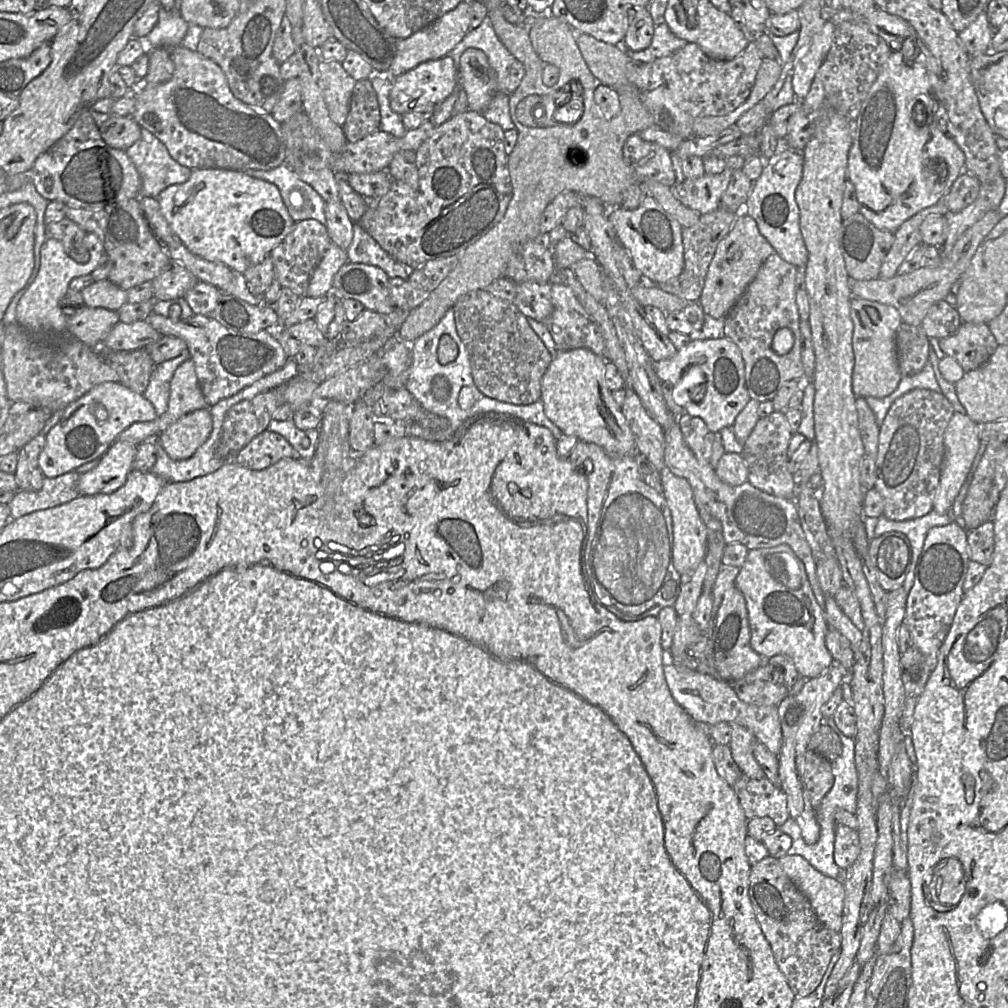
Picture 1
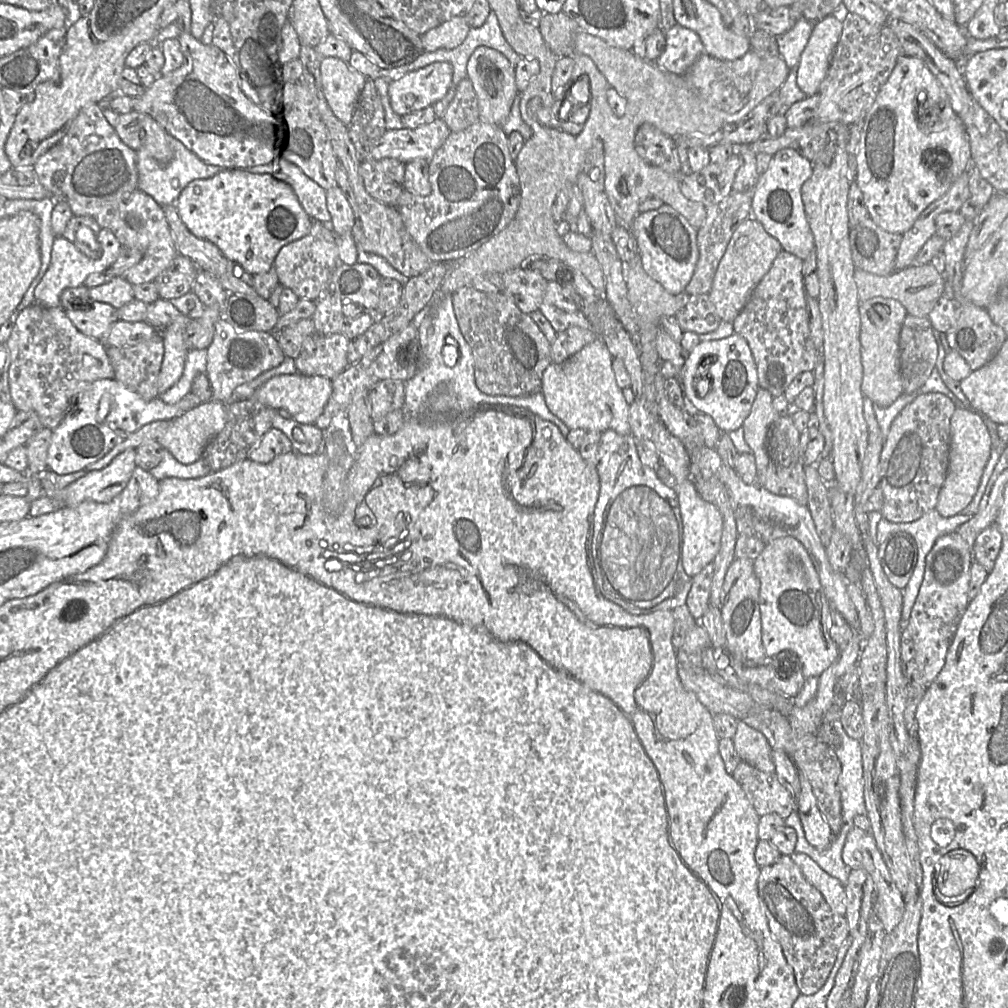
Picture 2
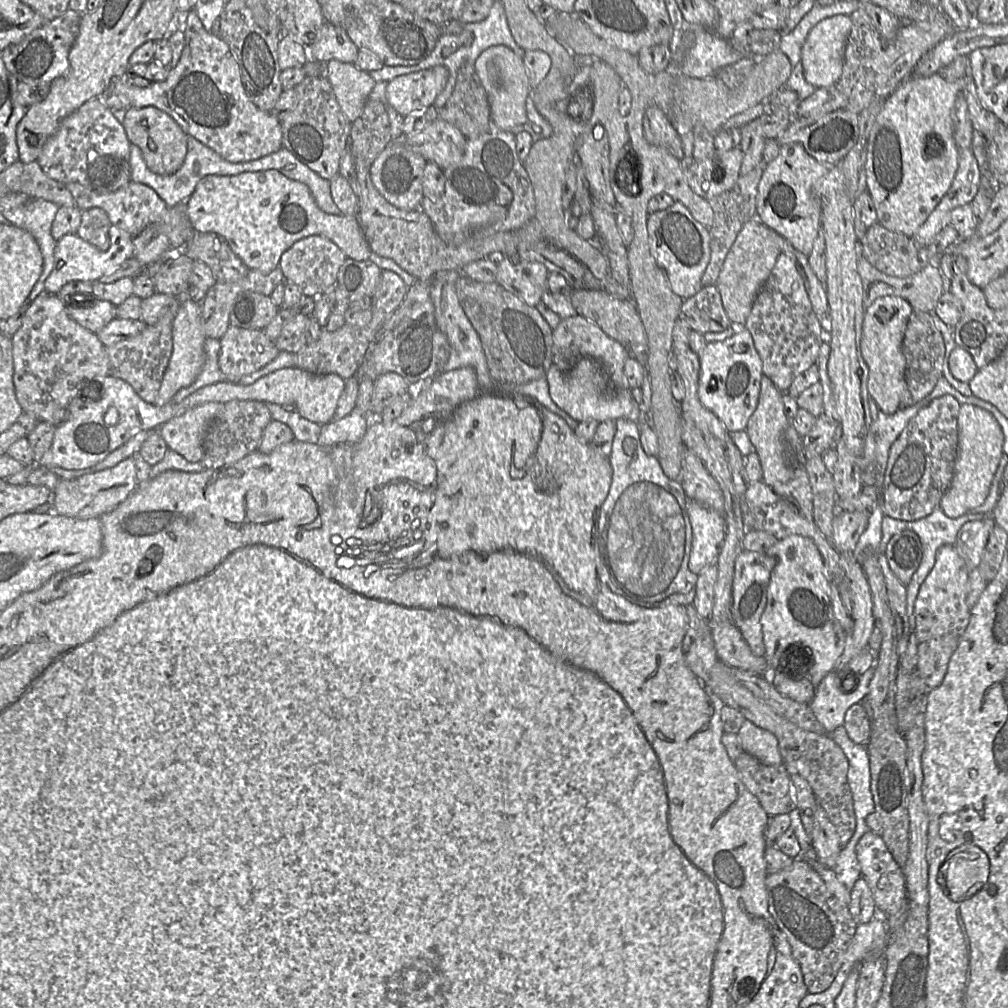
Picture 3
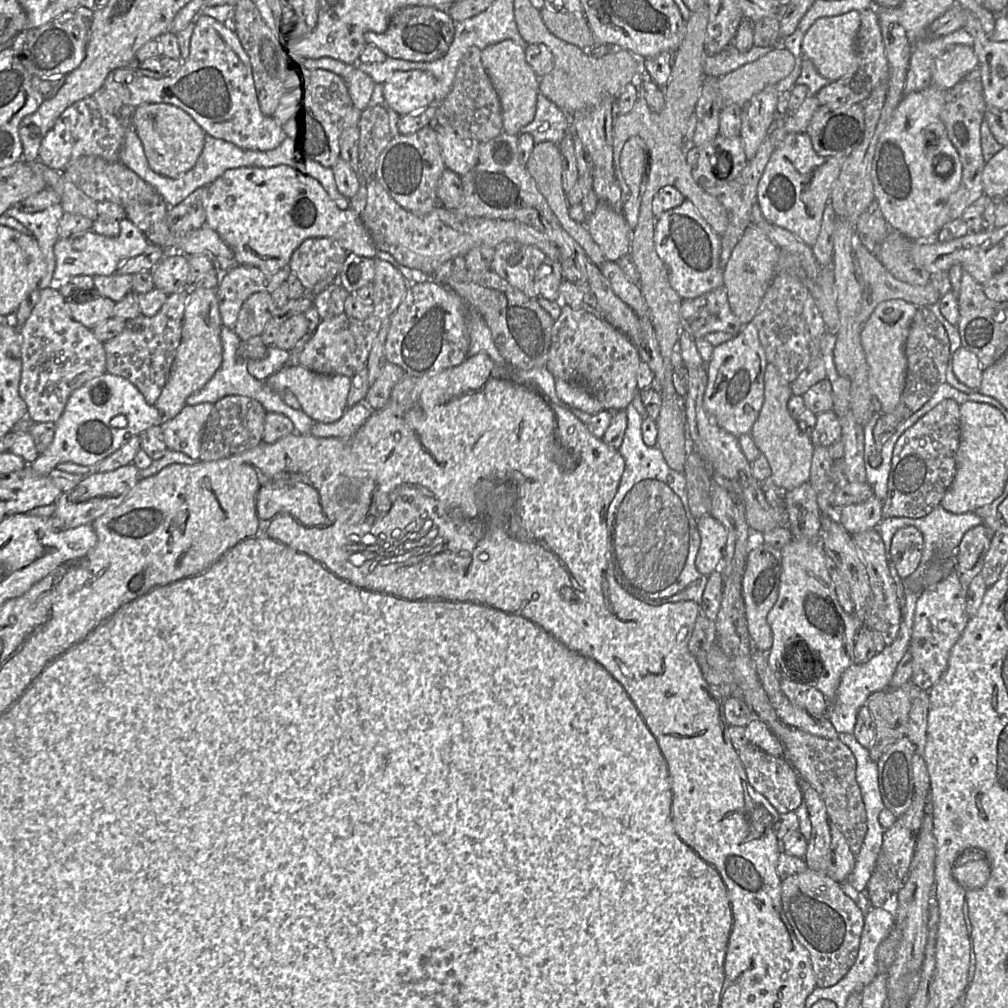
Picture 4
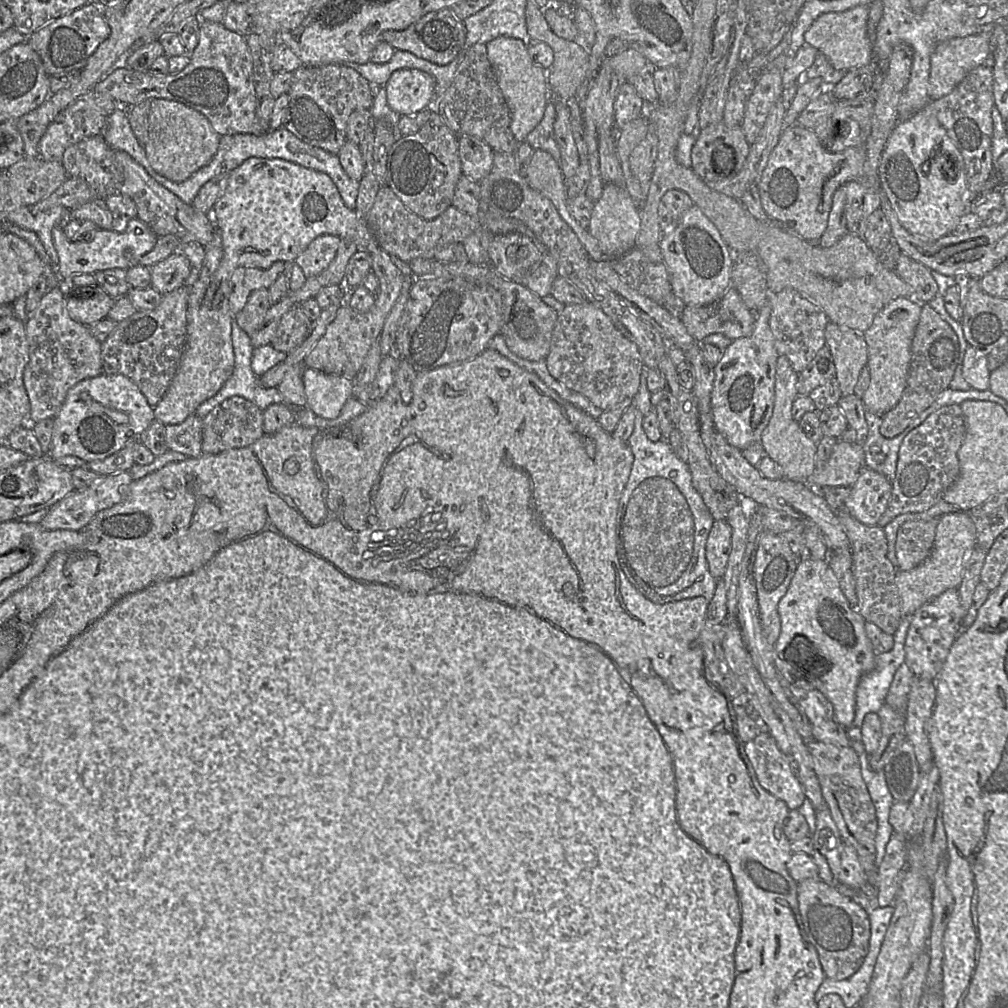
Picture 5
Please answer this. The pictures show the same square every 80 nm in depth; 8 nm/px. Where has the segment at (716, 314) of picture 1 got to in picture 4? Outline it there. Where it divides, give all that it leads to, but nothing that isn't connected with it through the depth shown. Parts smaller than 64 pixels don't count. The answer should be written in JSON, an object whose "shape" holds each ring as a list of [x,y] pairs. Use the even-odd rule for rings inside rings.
{"shape":[[[751,223],[735,245],[723,270],[723,286],[733,313],[741,323],[750,323],[775,275],[779,248],[757,225]]]}

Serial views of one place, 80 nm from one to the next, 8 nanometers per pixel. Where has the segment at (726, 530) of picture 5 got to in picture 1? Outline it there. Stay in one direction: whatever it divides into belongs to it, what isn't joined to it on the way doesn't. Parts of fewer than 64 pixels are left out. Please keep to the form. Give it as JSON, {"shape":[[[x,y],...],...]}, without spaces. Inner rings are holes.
{"shape":[[[667,468],[660,470],[660,476],[662,494],[672,517],[672,565],[678,573],[684,574],[703,562],[707,549],[708,529],[696,507],[693,490],[689,482],[684,478],[675,476]]]}

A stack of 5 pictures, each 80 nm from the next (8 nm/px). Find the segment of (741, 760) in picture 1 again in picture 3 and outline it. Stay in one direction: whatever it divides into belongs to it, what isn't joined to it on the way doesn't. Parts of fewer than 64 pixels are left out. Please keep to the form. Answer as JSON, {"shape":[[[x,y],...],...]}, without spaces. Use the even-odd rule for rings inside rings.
{"shape":[[[746,720],[737,735],[743,751],[754,756],[761,763],[767,766],[778,766],[783,763],[778,740],[771,732]]]}

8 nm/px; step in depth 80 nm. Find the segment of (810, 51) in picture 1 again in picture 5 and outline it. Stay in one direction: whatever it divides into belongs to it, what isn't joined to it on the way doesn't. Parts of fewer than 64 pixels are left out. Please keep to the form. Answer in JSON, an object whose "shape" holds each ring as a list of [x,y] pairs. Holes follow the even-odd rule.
{"shape":[[[855,6],[842,12],[820,15],[804,34],[805,43],[815,47],[836,70],[849,71],[862,67],[874,58],[873,44],[868,34],[869,7]]]}

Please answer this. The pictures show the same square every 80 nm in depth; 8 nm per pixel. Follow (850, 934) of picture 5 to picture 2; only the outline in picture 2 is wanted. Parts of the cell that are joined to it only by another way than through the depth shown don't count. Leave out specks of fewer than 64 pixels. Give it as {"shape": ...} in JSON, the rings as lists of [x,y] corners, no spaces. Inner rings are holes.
{"shape":[[[781,855],[776,863],[762,867],[757,887],[766,909],[769,929],[793,969],[800,994],[815,994],[827,981],[841,946],[849,938],[845,916],[831,909],[790,856]]]}

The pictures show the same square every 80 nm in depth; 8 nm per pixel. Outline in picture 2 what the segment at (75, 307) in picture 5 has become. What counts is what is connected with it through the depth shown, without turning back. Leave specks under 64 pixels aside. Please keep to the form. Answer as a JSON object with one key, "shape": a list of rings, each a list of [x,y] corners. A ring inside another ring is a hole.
{"shape":[[[88,302],[82,309],[65,310],[73,325],[85,336],[101,340],[118,320],[118,310],[101,302]]]}

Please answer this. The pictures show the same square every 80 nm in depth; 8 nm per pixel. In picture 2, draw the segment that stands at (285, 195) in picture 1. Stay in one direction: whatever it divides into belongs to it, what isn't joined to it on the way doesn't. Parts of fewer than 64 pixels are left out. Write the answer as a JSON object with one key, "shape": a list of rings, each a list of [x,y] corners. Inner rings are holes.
{"shape":[[[285,155],[243,169],[249,173],[268,174],[286,184],[299,204],[315,221],[330,227],[331,216],[326,205],[327,191],[300,171]]]}

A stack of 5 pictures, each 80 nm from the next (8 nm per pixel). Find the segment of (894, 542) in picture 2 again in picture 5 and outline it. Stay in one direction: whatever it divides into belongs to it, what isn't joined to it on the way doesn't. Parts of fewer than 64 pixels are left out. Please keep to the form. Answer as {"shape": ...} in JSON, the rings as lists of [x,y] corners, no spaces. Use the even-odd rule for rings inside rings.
{"shape":[[[940,518],[908,521],[899,527],[895,544],[897,570],[912,570],[929,556]]]}

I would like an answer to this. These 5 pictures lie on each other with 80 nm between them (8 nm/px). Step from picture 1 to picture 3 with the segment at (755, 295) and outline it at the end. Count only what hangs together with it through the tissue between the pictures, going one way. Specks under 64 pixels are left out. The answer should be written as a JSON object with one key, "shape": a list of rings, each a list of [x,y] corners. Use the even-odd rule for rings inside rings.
{"shape":[[[782,252],[758,292],[744,324],[762,361],[762,373],[783,393],[793,380],[815,364],[822,342],[822,326],[795,262]]]}

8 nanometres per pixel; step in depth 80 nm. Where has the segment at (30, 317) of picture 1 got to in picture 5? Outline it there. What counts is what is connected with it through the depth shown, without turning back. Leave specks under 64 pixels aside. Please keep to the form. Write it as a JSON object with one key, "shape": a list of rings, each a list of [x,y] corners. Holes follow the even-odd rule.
{"shape":[[[141,220],[128,221],[123,232],[95,229],[84,234],[79,240],[69,240],[62,230],[63,223],[53,229],[53,242],[58,255],[57,276],[60,280],[75,274],[94,274],[108,269],[129,269],[138,265],[140,258],[150,252],[158,236]]]}

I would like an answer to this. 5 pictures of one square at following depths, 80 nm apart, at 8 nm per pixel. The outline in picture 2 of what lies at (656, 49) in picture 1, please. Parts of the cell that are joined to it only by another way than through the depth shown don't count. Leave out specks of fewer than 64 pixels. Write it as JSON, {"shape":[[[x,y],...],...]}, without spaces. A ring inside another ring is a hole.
{"shape":[[[676,24],[664,33],[666,46],[654,62],[658,67],[675,74],[685,74],[703,53],[706,54],[699,35]]]}

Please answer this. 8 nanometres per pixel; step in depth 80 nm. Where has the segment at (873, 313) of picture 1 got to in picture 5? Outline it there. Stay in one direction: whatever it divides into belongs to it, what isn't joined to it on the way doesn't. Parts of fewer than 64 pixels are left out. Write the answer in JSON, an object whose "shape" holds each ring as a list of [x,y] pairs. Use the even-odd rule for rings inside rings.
{"shape":[[[899,297],[886,305],[875,316],[872,325],[863,332],[868,349],[866,366],[870,373],[870,382],[861,399],[867,411],[883,416],[900,400],[906,387],[911,360],[911,344],[922,305],[913,297]]]}

